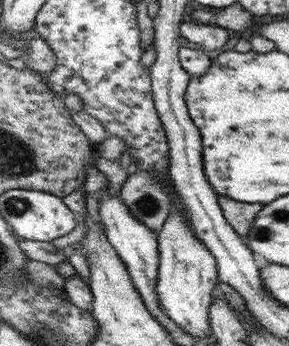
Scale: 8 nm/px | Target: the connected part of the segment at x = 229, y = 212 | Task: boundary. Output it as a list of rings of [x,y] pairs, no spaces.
[[[222,195],[218,196],[218,200],[226,220],[242,238],[250,233],[256,216],[263,210],[262,204],[236,202]]]

